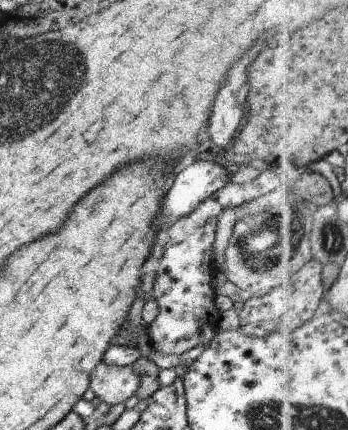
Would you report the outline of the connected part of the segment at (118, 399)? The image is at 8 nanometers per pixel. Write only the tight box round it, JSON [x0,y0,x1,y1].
[88,362,141,406]

